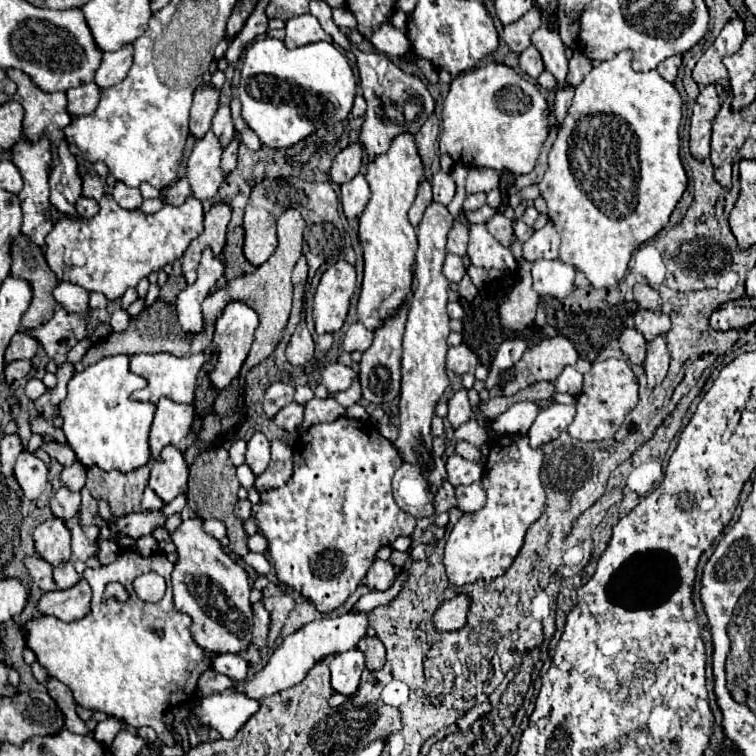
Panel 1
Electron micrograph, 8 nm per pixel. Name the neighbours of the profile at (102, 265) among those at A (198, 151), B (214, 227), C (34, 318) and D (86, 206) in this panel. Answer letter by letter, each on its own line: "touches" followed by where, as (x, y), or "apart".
A: touches (195, 197)
B: touches (203, 225)
C: touches (49, 266)
D: touches (93, 216)

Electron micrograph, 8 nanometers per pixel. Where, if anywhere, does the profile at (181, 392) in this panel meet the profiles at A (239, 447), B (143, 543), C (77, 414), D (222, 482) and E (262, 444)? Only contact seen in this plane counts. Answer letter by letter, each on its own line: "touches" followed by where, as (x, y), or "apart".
A: apart
B: apart
C: touches (138, 389)
D: apart
E: apart

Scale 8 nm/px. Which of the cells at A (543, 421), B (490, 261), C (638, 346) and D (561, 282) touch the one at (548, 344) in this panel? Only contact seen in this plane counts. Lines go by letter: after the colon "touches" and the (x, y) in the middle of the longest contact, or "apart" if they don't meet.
A: apart
B: apart
C: apart
D: apart

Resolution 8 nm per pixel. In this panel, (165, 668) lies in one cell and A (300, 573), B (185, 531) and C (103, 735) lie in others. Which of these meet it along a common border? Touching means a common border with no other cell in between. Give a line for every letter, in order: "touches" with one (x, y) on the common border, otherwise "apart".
A: apart
B: touches (187, 615)
C: touches (117, 719)

